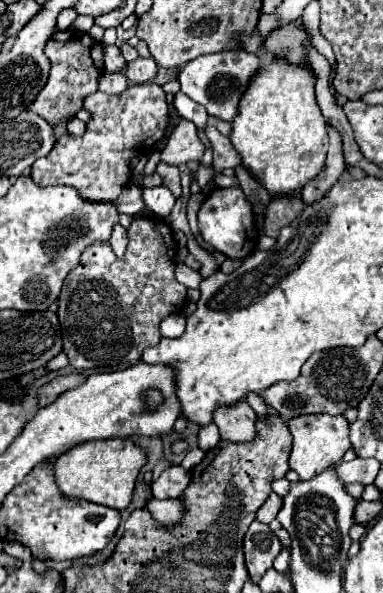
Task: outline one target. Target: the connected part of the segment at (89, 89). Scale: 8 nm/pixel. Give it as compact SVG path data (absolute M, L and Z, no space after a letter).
M66 29L52 35L52 39L46 45L46 57L52 63L48 83L44 85L44 91L38 93L36 101L28 109L44 117L48 123L56 125L60 119L74 117L76 111L82 109L84 97L98 89L98 79L104 71L102 43L94 41L88 33Z

